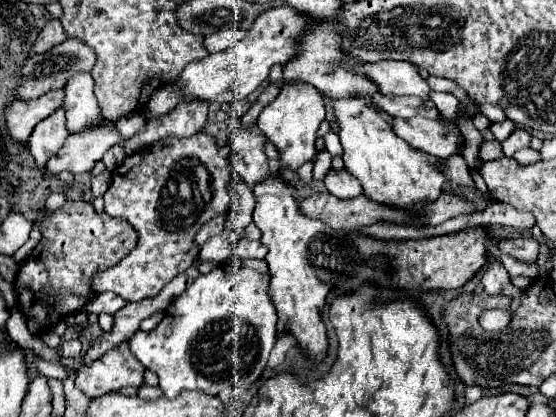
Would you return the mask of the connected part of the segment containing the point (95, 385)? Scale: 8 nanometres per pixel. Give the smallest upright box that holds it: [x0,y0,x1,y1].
[76,342,144,398]

